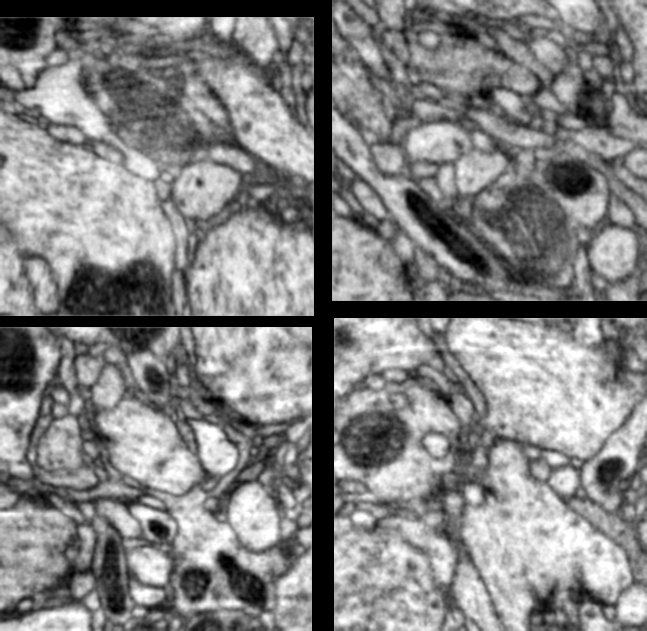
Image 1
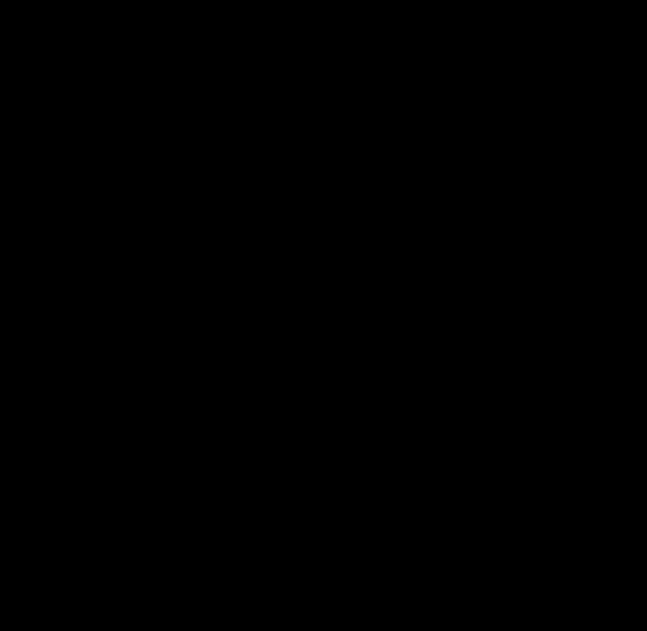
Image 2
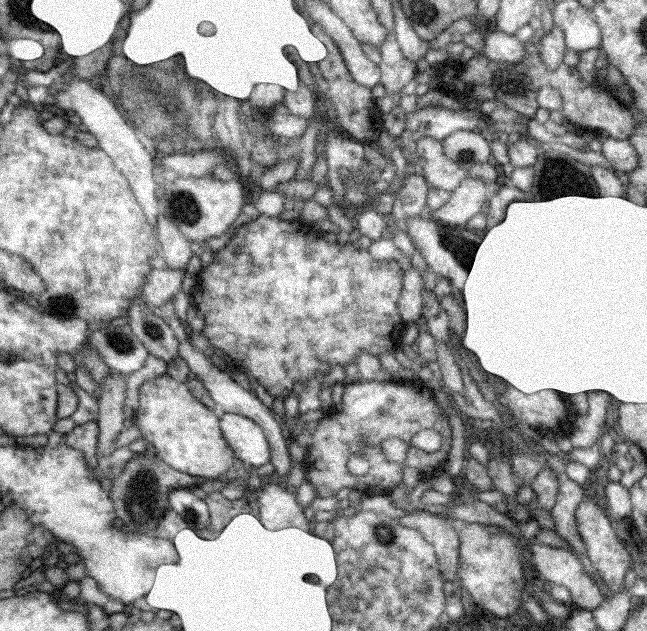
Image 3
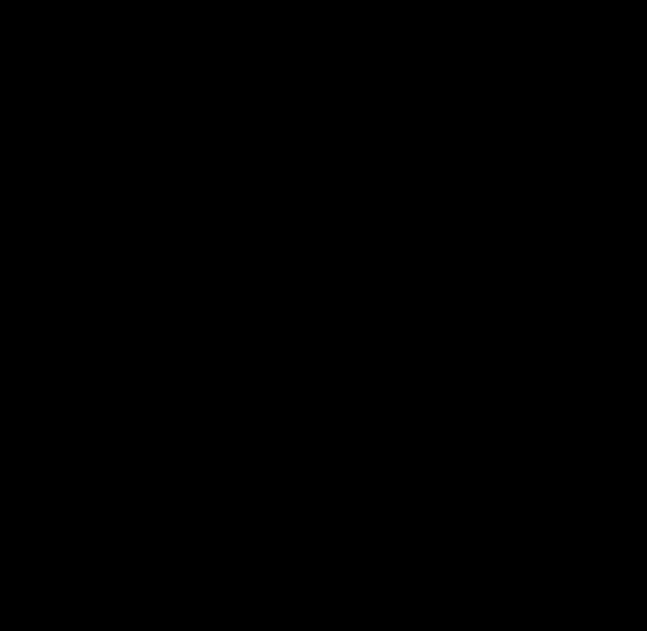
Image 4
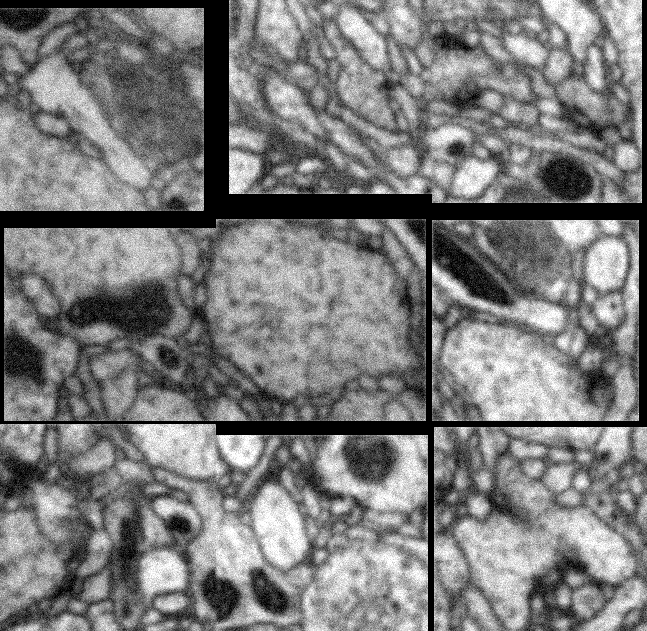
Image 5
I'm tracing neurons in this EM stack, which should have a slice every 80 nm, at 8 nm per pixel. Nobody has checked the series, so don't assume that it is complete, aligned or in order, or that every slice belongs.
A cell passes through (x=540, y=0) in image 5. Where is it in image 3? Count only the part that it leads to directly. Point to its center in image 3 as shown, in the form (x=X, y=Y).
(x=580, y=31)

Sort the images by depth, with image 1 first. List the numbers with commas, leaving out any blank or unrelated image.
1, 5, 3

